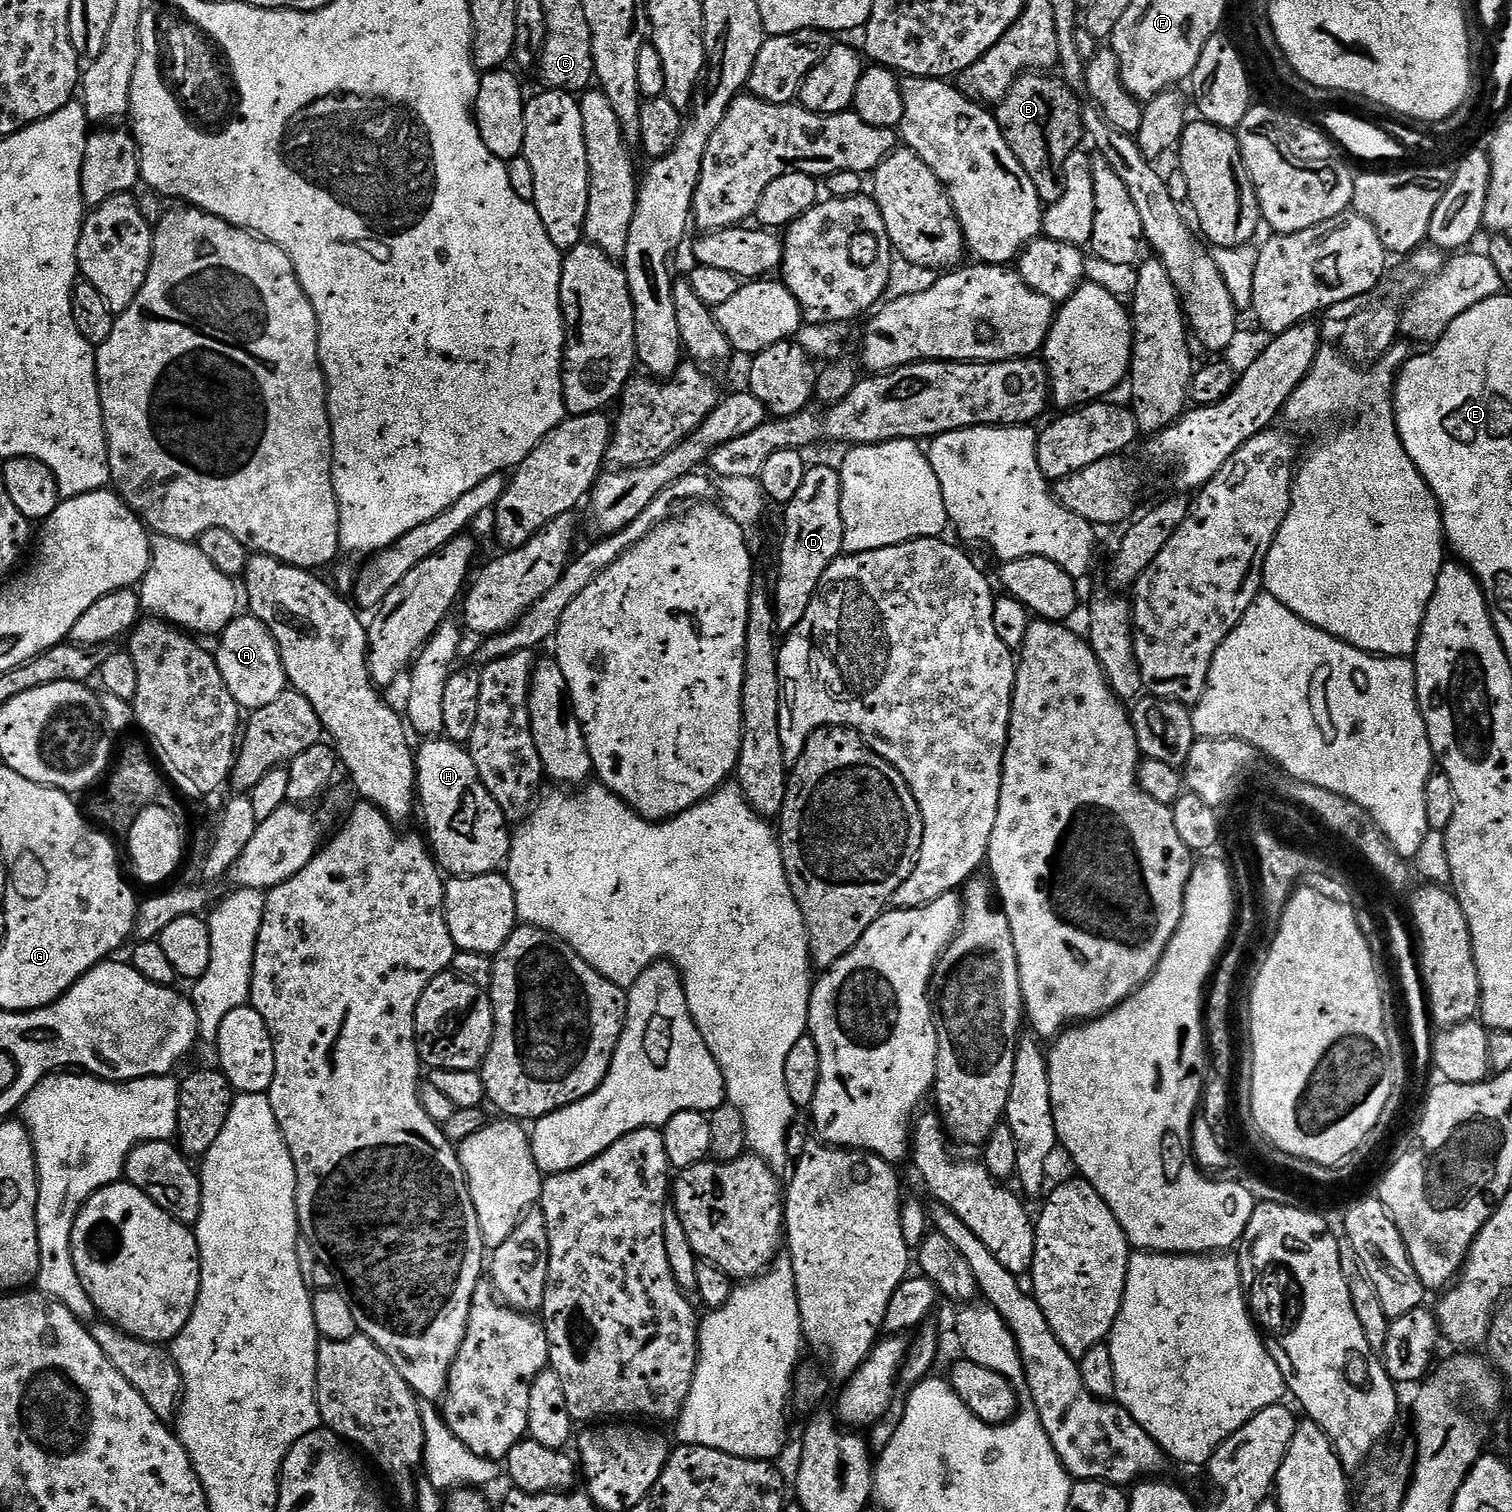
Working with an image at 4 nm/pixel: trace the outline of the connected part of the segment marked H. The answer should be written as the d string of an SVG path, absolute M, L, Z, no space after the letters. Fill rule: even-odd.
M428 738L423 741L424 744L419 745L416 757L416 791L418 793L419 807L424 807L424 824L428 827L427 843L430 845L430 851L436 857L437 864L445 873L457 876L481 876L482 874L490 874L491 872L500 872L505 867L508 859L508 852L512 849L512 838L510 835L509 821L504 819L502 810L498 806L498 802L494 802L494 798L490 798L490 790L486 790L486 786L482 786L482 782L478 778L478 766L474 766L474 758L470 758L467 747L456 744L453 740L447 738Z

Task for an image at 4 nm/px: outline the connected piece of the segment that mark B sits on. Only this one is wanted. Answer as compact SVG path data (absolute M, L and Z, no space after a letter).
M1029 70L1018 77L1006 98L994 108L1000 132L1010 150L1014 150L1014 158L1018 158L1022 170L1030 174L1030 182L1034 182L1034 190L1038 190L1038 198L1044 206L1062 198L1064 159L1081 147L1080 139L1083 141L1086 136L1081 105L1076 105L1072 96L1075 96L1073 89L1063 79L1056 77L1055 80L1052 74Z

